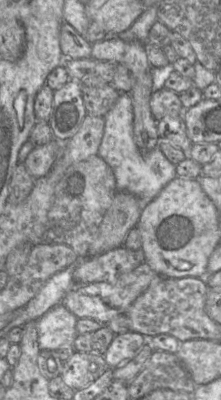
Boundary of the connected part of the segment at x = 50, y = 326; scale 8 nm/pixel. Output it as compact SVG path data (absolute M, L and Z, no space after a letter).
M61 303L55 305L36 320L40 350L51 350L62 346L73 346L78 333L78 318Z

